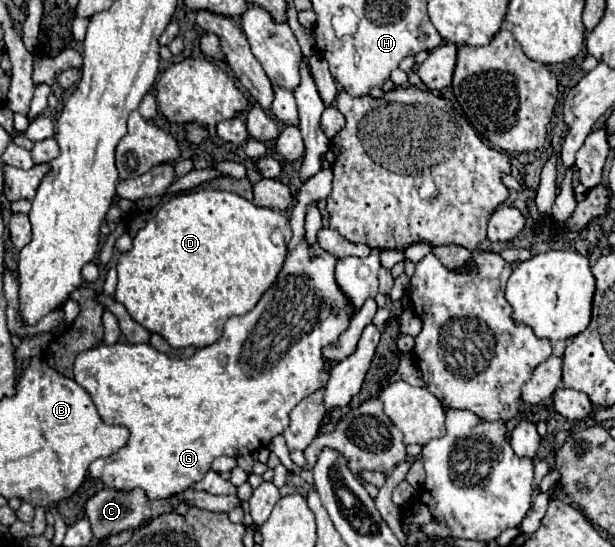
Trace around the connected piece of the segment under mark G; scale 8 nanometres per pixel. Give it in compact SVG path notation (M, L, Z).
M302 240L296 248L288 250L286 262L284 262L284 266L282 266L282 270L278 274L278 280L264 292L260 302L248 314L244 314L244 316L232 316L226 322L226 326L224 326L222 338L216 344L212 344L212 346L196 350L190 358L170 358L168 354L158 352L150 344L128 344L128 342L116 342L112 346L98 344L98 346L78 354L78 358L74 362L74 380L92 396L92 400L94 400L94 404L98 408L98 414L102 416L102 420L106 424L120 424L120 426L126 426L130 430L128 444L124 448L120 448L118 452L110 454L108 458L98 458L96 462L92 462L90 470L88 470L88 476L96 478L96 480L102 480L104 486L116 488L116 490L142 488L150 500L154 500L154 498L168 498L168 496L172 496L176 492L182 492L182 490L194 486L196 482L200 482L204 478L204 474L210 470L210 464L212 464L214 458L218 458L218 456L232 456L232 458L236 458L238 454L252 454L252 452L268 446L274 436L282 434L284 428L288 426L288 414L290 414L290 410L300 400L304 400L306 396L314 394L316 390L320 390L320 388L324 388L328 384L330 370L338 364L338 360L328 360L324 356L324 348L326 346L336 346L340 334L348 330L352 318L356 316L354 306L350 304L348 296L340 290L340 286L338 286L338 282L334 278L336 262L338 260L334 256L330 256L326 250L322 250L318 242L316 244L308 244L306 240Z

